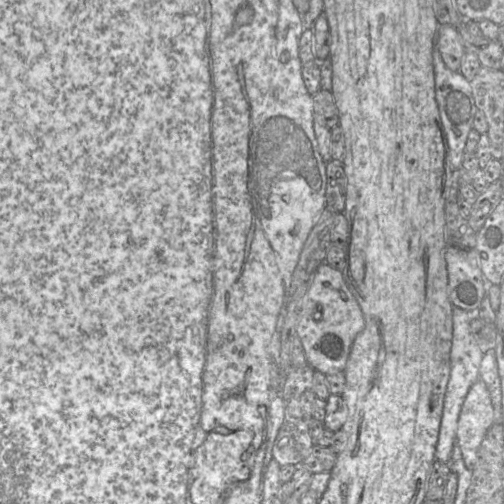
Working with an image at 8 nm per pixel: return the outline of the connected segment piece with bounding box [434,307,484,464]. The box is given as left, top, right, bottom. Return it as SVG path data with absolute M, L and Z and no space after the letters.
M458 307L452 309L452 345L450 351L450 374L444 395L439 432L434 448L435 459L449 464L456 442L458 419L461 408L471 386L480 379L480 365L484 352L475 342L471 330L471 322L478 318L478 310L467 311Z

